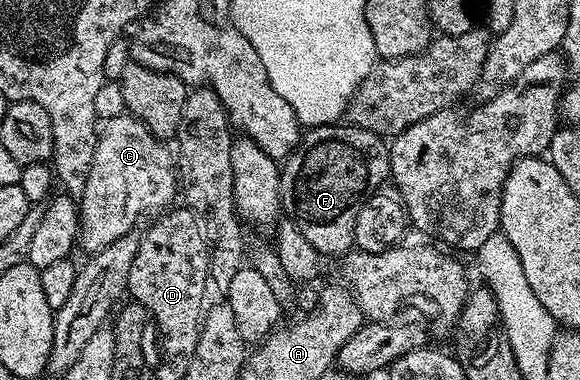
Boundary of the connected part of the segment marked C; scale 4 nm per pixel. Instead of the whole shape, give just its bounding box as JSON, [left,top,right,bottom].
[78,115,178,255]

